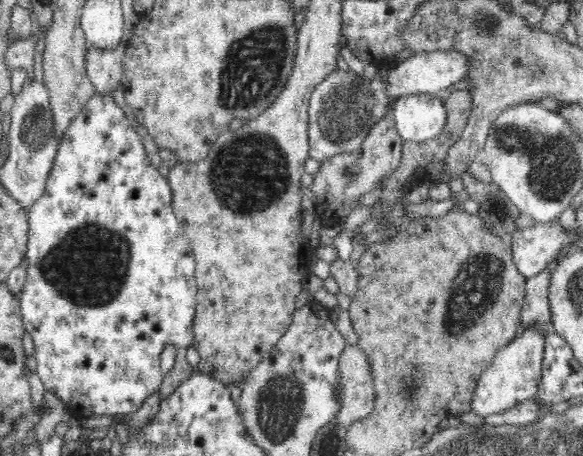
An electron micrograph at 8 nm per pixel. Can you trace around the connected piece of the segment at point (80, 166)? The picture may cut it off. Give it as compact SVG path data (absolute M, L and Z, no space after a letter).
M112 93L94 94L61 137L60 148L54 159L54 167L50 171L44 195L27 209L29 233L25 257L26 279L18 299L19 313L23 326L30 333L35 345L34 356L38 377L47 391L54 392L62 403L69 405L76 419L134 411L138 405L143 405L146 395L156 391L163 382L160 354L164 344L174 344L176 349L186 349L191 345L193 338L191 323L197 302L194 280L195 257L184 230L173 212L167 179L152 166L150 156L144 149L143 136L140 130L133 129L123 108L114 102Z

